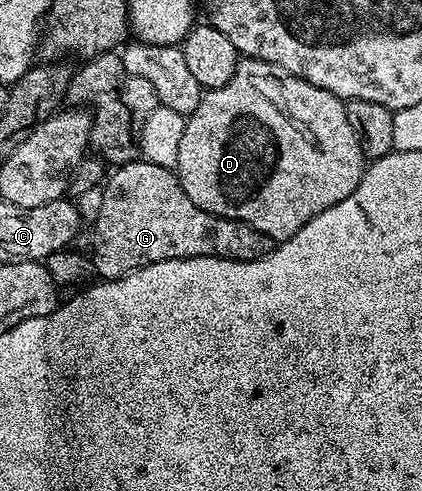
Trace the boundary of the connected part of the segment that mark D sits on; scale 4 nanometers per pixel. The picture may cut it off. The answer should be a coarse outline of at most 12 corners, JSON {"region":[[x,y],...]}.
{"region":[[265,61],[188,114],[187,199],[273,242],[359,187],[345,102]]}

